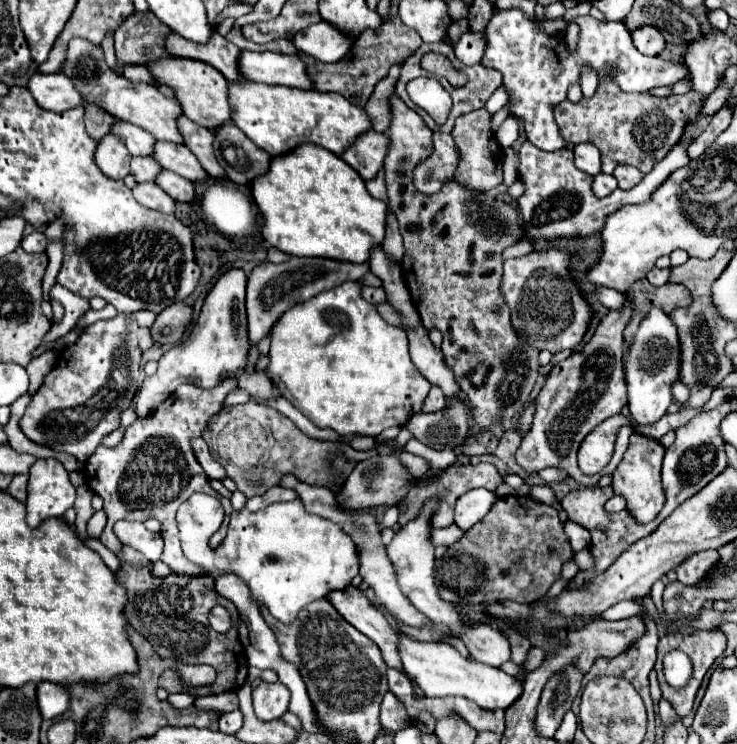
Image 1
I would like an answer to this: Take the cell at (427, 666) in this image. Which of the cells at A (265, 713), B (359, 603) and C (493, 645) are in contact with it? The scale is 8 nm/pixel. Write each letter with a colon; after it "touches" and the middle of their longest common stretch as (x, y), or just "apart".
A: apart
B: touches (398, 652)
C: touches (485, 663)

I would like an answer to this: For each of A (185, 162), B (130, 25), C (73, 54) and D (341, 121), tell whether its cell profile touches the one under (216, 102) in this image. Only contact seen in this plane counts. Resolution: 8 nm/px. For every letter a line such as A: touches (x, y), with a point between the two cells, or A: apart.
A: apart
B: touches (159, 59)
C: touches (180, 104)
D: touches (228, 102)

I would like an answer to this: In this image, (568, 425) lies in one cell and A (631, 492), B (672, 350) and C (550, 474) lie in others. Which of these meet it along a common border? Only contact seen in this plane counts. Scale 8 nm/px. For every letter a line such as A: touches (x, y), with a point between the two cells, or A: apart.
A: touches (620, 460)
B: touches (623, 376)
C: touches (557, 468)

